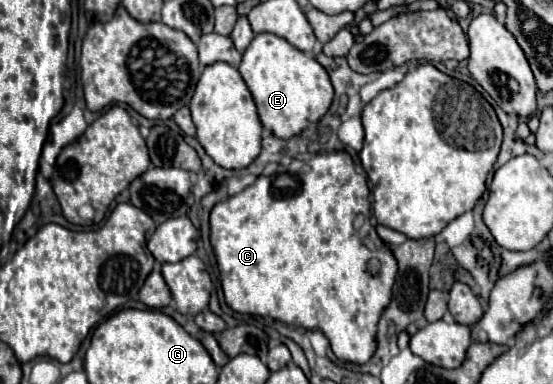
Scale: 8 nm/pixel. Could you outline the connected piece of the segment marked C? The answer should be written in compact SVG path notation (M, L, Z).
M331 152L331 154L317 154L309 160L293 160L289 166L279 166L279 172L275 176L259 176L249 188L243 192L231 196L225 202L215 204L211 210L210 218L210 242L219 264L221 272L221 286L225 294L225 302L229 304L231 310L239 314L249 314L249 316L269 316L273 320L281 320L291 326L299 326L305 330L321 330L331 344L333 354L337 356L339 362L351 362L351 364L367 364L371 356L377 350L377 322L387 308L391 300L391 288L397 276L397 260L389 246L379 240L377 232L369 228L367 224L363 228L353 228L353 220L357 214L369 214L371 212L371 202L369 202L369 188L367 188L367 178L359 174L353 166L353 160L347 152Z

